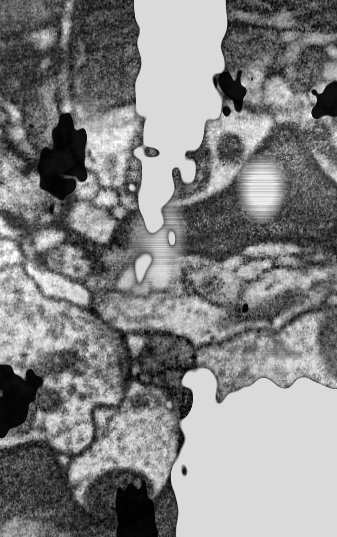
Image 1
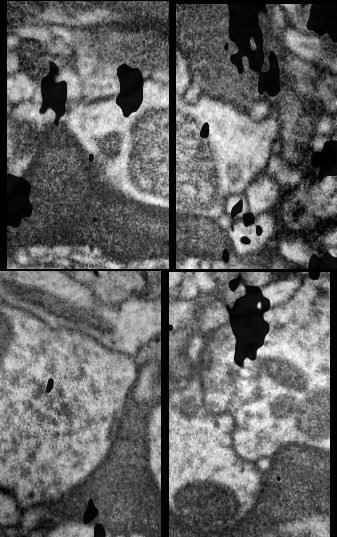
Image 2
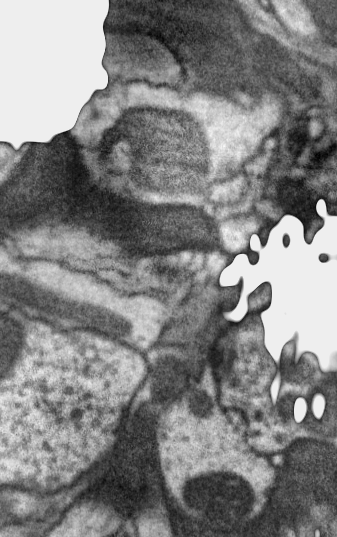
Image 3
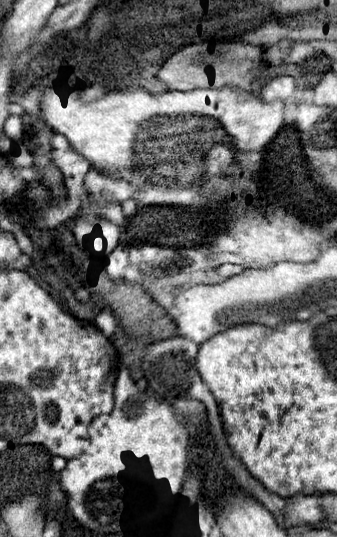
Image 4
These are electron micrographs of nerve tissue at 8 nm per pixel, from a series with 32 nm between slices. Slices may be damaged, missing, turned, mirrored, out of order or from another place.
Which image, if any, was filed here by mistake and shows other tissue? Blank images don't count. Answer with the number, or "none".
none

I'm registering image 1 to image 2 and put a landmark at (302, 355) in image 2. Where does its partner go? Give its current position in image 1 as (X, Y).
(31, 346)

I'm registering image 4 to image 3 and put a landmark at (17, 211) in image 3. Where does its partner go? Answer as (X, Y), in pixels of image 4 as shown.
(314, 216)

